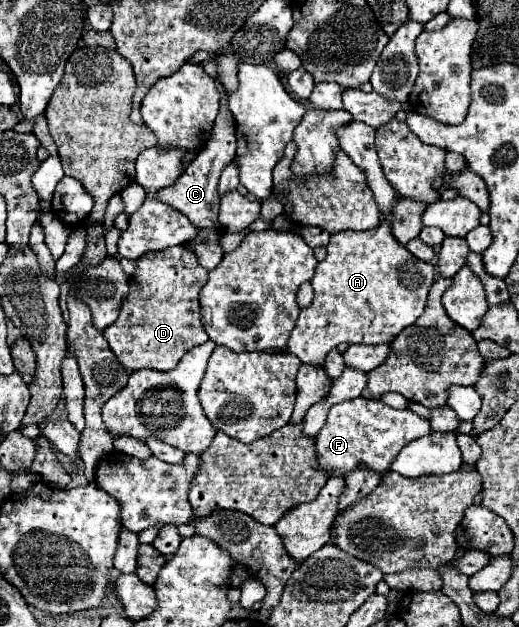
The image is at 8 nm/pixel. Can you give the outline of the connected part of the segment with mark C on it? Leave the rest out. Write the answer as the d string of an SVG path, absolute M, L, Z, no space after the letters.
M223 91L223 97L221 97L221 109L219 109L219 115L215 119L215 125L213 125L213 133L207 141L207 145L203 147L203 151L197 153L197 157L189 163L189 167L183 171L183 175L177 179L175 185L159 191L159 201L161 203L167 203L171 205L173 209L181 211L183 215L189 217L189 221L201 229L199 237L189 241L187 247L191 251L195 251L199 263L205 267L205 269L215 269L219 265L219 261L223 259L223 251L219 247L219 239L223 237L225 229L219 225L219 219L217 219L217 213L219 213L219 195L217 195L217 181L219 181L219 175L221 171L227 167L227 163L233 161L235 157L235 121L233 121L233 115L231 115L231 109L227 107L227 99L229 99L229 93Z

